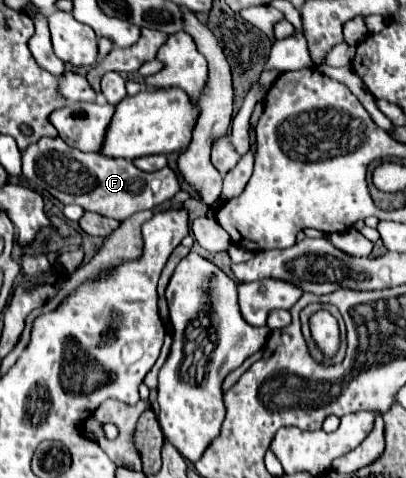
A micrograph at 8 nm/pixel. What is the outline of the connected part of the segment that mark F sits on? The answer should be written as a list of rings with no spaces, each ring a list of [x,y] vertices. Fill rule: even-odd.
[[[59,137],[39,139],[39,143],[33,143],[31,147],[27,147],[27,151],[23,151],[23,177],[31,181],[35,187],[49,191],[55,199],[63,203],[75,203],[85,211],[93,211],[117,221],[125,221],[137,211],[153,209],[163,201],[171,199],[179,191],[179,179],[169,167],[147,175],[127,159],[107,159],[105,155],[99,153],[75,151],[67,147],[67,143],[63,143]],[[153,177],[161,179],[159,193],[153,193],[151,187],[147,185],[147,181]],[[75,185],[83,189],[75,191],[73,189]]]

